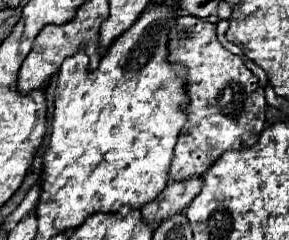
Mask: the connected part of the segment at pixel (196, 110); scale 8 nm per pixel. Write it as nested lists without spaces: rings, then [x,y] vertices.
[[[181,16],[169,32],[169,60],[187,66],[189,90],[189,120],[183,126],[169,176],[175,180],[193,174],[203,176],[205,170],[225,152],[249,148],[259,140],[265,126],[267,100],[259,78],[217,40],[215,24],[197,16]]]

